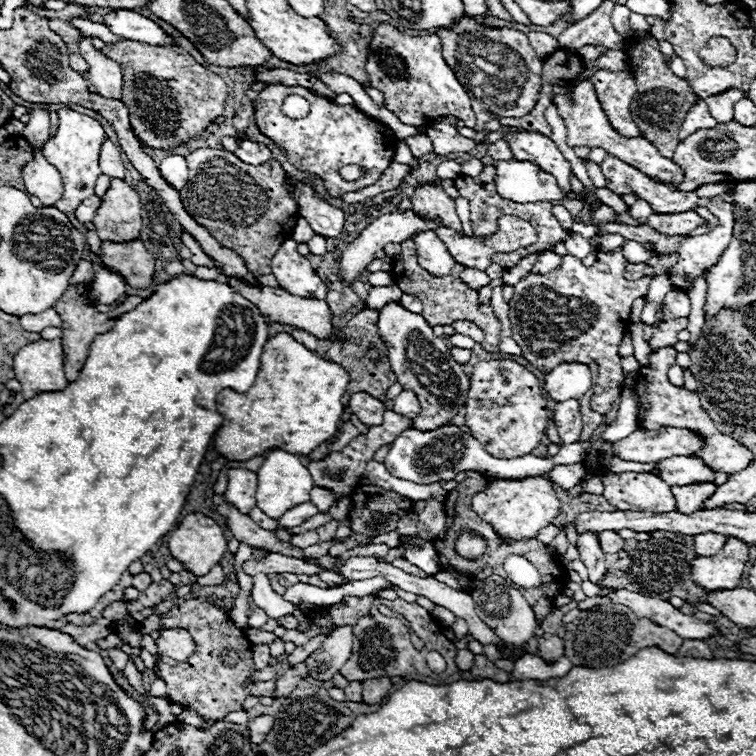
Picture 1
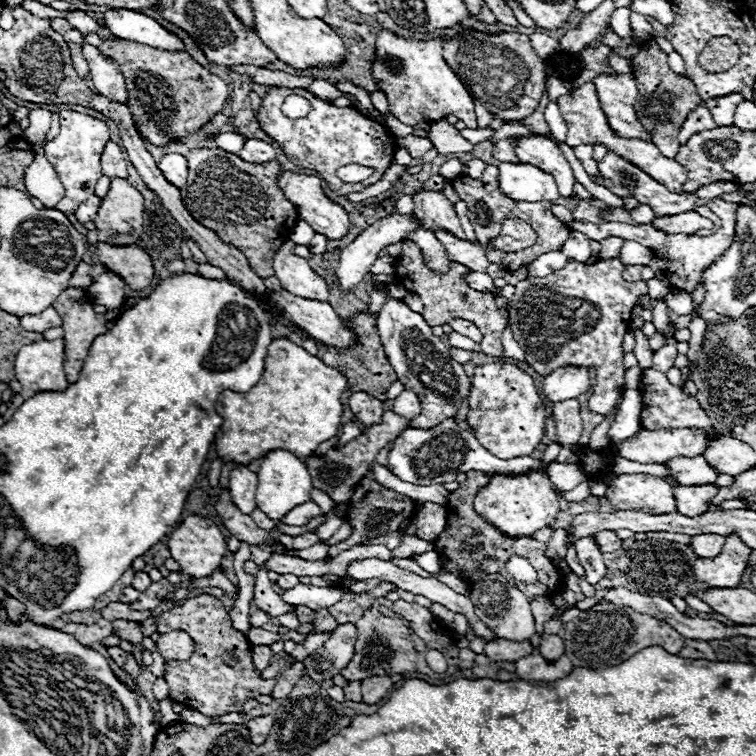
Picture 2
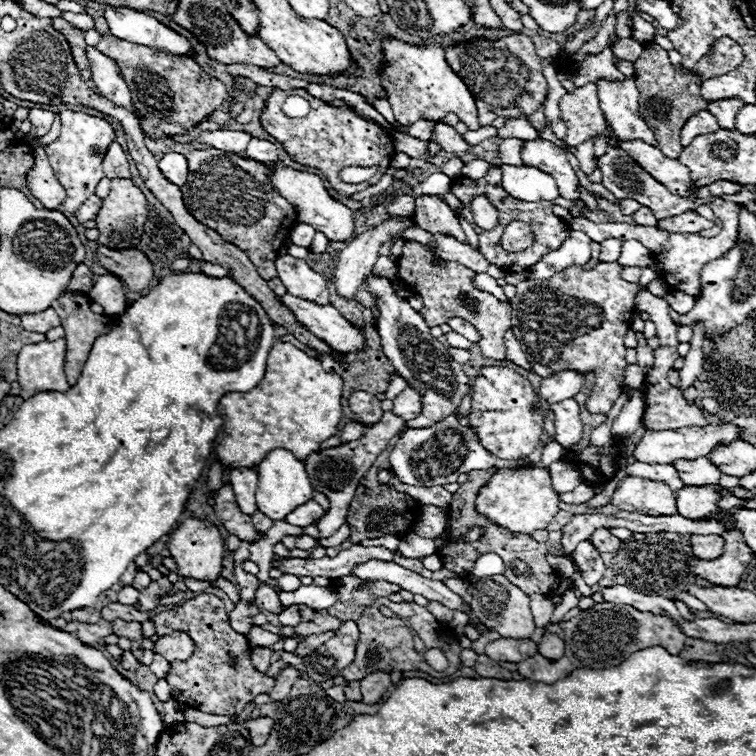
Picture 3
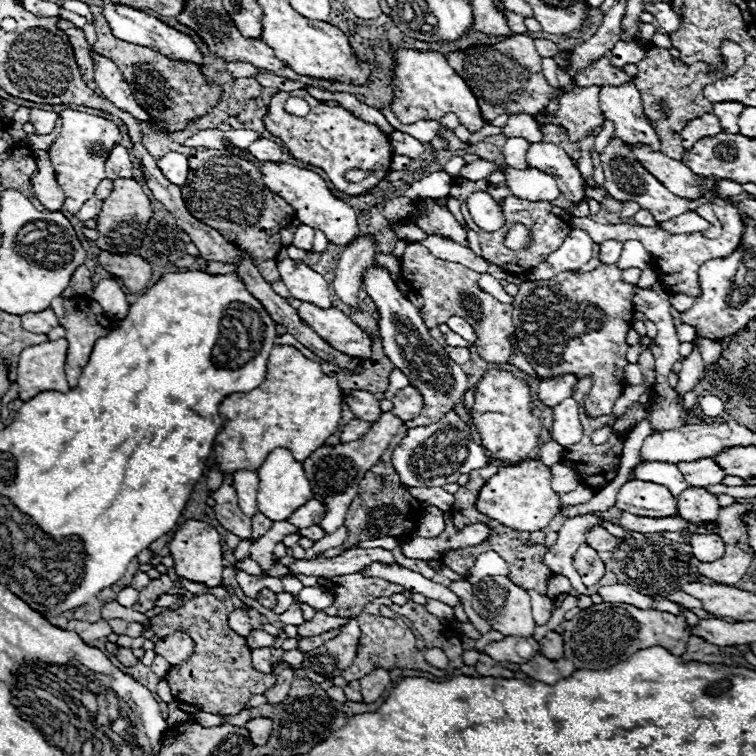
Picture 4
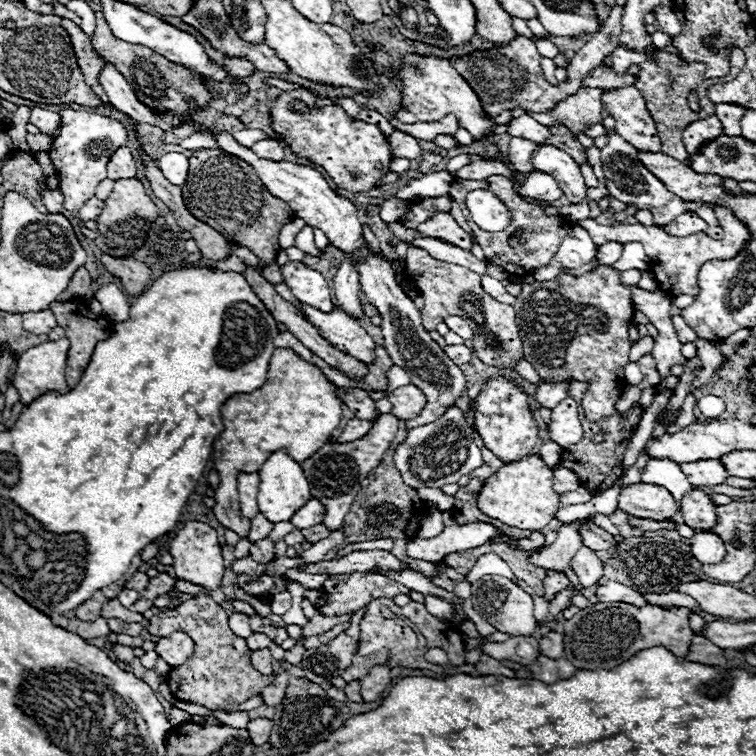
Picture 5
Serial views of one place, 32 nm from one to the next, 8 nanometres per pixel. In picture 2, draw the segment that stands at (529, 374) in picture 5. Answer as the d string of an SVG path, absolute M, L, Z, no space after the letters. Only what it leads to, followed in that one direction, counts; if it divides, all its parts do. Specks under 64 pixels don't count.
M510 328L504 330L504 334L502 334L502 344L504 344L504 356L506 356L506 358L512 358L512 360L518 362L518 364L526 364L524 350L522 350L522 346L514 340Z

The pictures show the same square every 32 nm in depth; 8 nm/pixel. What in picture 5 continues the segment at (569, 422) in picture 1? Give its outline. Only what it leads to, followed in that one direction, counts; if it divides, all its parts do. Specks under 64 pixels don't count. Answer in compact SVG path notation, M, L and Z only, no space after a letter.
M564 398L552 410L548 436L552 442L558 442L558 446L562 448L576 444L582 438L582 426L578 420L578 404L572 398Z

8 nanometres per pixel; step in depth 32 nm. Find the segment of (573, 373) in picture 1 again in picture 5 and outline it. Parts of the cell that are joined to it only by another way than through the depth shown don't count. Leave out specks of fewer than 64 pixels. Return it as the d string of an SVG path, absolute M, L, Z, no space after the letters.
M542 382L534 394L534 400L542 406L542 408L554 408L558 402L562 402L562 398L566 398L566 386L570 382Z

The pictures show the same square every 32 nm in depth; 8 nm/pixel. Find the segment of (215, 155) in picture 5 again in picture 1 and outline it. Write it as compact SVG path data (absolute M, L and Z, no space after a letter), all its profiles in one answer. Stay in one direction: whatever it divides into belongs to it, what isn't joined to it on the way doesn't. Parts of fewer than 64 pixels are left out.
M212 148L194 150L186 160L190 176L188 184L180 190L186 212L192 212L190 216L200 222L200 226L206 226L224 246L238 250L250 272L258 276L272 274L270 258L290 236L290 228L300 216L298 204L294 204L284 186L286 172L280 162L272 158L258 166L242 164L232 152Z

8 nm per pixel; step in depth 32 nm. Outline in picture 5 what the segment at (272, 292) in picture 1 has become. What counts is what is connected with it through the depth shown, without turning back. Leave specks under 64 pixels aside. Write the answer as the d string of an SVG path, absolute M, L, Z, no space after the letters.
M304 306L304 312L308 316L308 322L316 326L322 338L326 338L332 346L366 364L374 364L376 344L356 320L348 318L338 308L332 312L320 312L312 306Z

